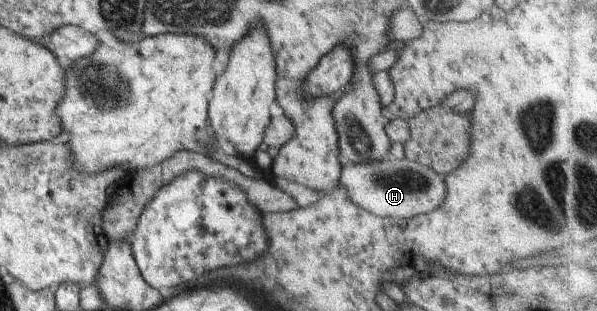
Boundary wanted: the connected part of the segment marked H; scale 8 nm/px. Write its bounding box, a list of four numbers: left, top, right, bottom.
[340,158,446,222]

